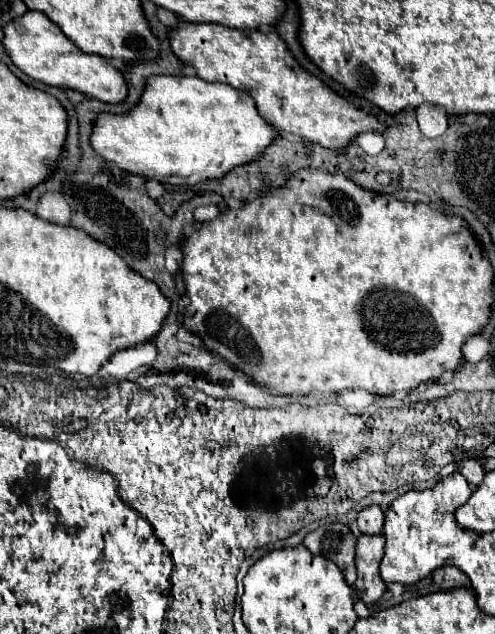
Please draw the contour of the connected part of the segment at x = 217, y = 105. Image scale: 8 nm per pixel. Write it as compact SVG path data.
M149 76L139 102L131 110L125 114L101 112L99 118L93 120L89 142L101 158L129 174L145 180L157 180L161 184L197 184L201 180L221 178L227 170L255 160L273 138L273 126L259 116L249 94L227 84L211 84L195 76Z

